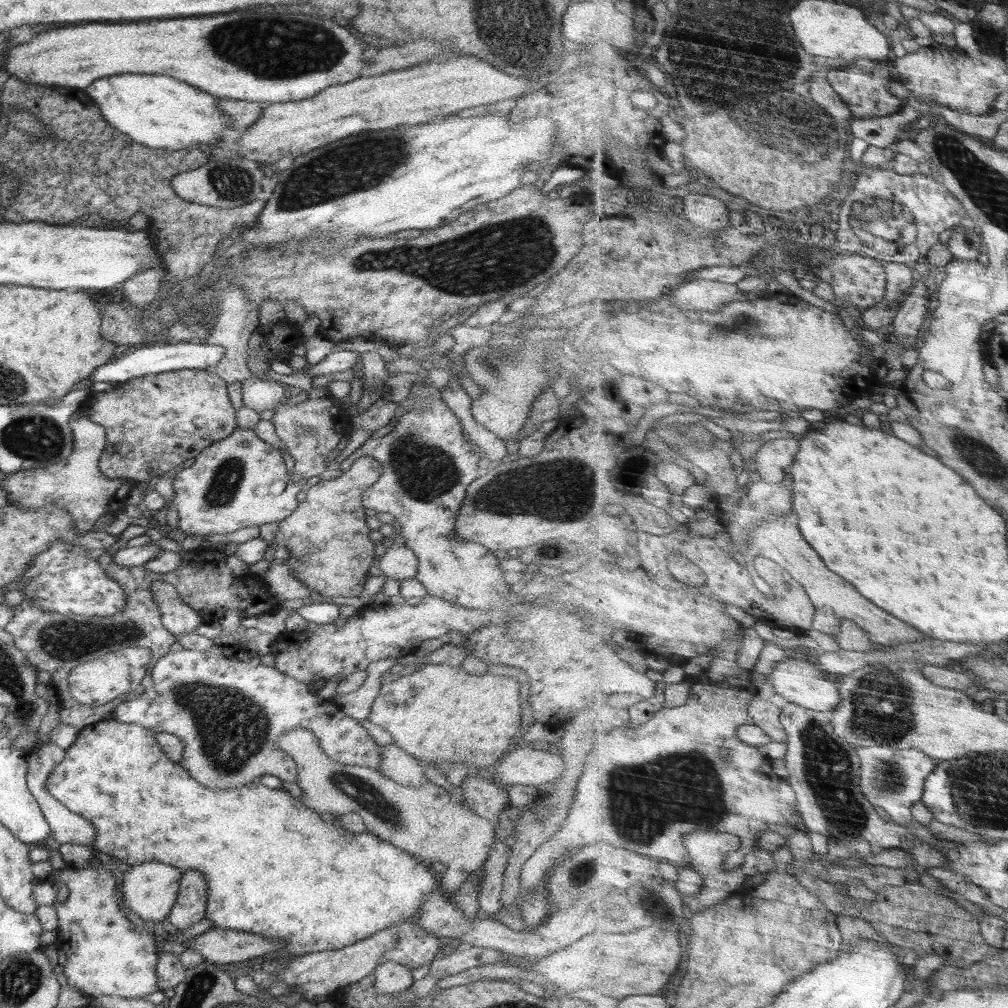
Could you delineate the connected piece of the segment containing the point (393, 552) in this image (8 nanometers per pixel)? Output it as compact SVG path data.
M392 546L387 548L384 556L378 561L377 573L386 579L406 580L415 578L419 569L416 555L408 547Z

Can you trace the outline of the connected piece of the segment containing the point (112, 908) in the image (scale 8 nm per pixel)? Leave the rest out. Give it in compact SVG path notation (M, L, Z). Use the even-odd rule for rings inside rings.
M69 866L63 871L54 870L50 875L50 882L68 888L64 904L57 899L53 903L58 915L57 940L54 943L67 956L62 972L71 988L87 996L143 998L160 989L156 967L161 945L154 939L153 924L156 921L145 921L145 926L136 926L127 919L117 888L107 872L108 867Z

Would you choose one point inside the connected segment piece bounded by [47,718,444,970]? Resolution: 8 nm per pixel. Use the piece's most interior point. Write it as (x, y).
(286, 874)

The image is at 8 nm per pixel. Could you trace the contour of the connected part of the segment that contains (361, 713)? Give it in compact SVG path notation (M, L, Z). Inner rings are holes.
M374 662L372 670L368 668L367 679L360 688L348 694L338 695L337 698L332 699L331 705L334 708L339 707L361 725L365 720L369 721L372 703L378 696L382 679L385 677L385 674L382 674L382 670L380 670L382 664L384 662Z

